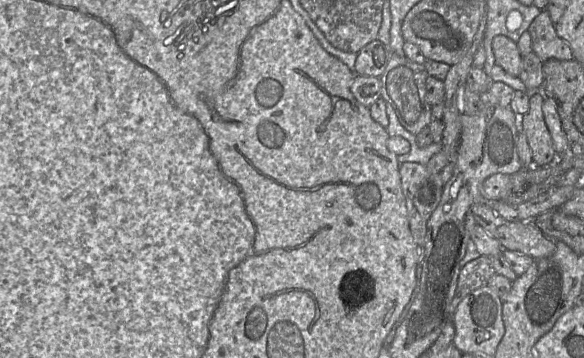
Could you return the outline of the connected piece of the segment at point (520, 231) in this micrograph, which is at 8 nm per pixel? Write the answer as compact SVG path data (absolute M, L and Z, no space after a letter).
M490 202L474 204L471 211L476 223L496 238L503 249L534 259L549 257L555 251L555 240L546 236L533 221L510 222L497 214Z

